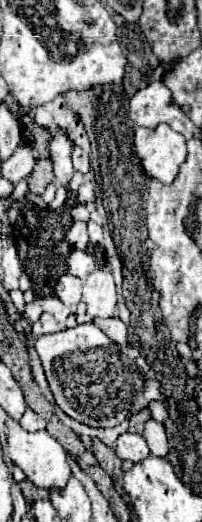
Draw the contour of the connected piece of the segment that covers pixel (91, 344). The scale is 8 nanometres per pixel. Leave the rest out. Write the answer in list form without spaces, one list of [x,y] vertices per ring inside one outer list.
[[[80,324],[56,334],[46,334],[36,338],[34,348],[40,354],[42,366],[56,404],[74,420],[92,428],[114,428],[128,420],[130,416],[148,408],[150,402],[168,404],[168,396],[162,392],[162,384],[156,380],[156,370],[152,370],[142,356],[142,352],[130,344],[116,344],[110,340],[96,324]]]

